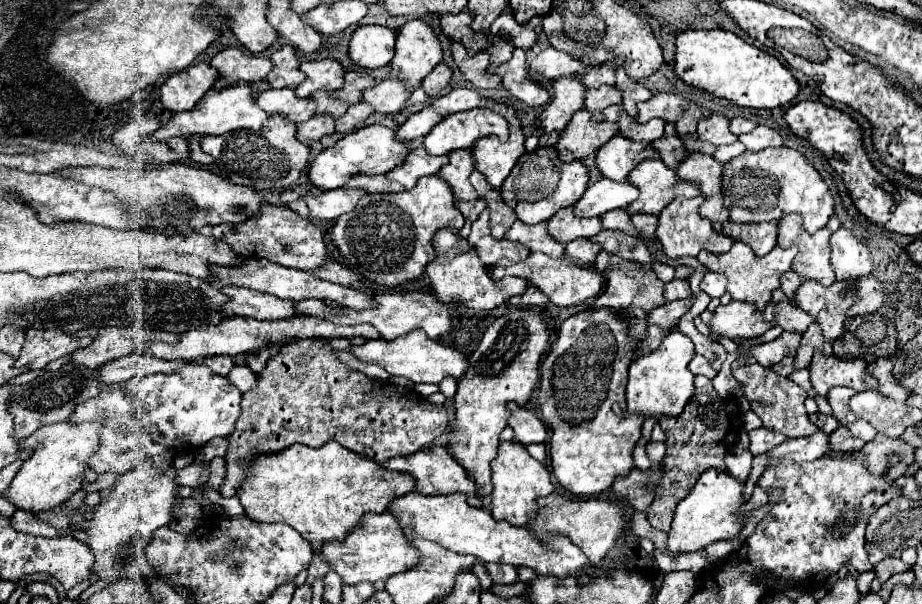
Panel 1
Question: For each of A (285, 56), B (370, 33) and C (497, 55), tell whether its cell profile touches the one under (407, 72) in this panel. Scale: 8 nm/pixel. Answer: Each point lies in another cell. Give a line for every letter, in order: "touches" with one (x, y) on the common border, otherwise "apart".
A: apart
B: touches (394, 46)
C: apart

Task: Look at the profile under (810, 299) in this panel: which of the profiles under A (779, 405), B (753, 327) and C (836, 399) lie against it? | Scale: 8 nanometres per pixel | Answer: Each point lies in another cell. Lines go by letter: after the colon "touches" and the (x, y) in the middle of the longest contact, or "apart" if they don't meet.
A: apart
B: apart
C: apart

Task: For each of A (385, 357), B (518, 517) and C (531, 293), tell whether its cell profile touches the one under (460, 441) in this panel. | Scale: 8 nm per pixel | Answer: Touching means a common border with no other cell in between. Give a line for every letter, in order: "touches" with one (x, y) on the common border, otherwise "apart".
A: touches (467, 368)
B: touches (491, 469)
C: touches (524, 306)

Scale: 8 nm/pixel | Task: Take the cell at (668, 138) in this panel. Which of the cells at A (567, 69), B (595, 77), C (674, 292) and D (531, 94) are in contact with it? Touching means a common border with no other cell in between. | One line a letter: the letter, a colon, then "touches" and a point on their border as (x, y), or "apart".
A: apart
B: apart
C: apart
D: apart

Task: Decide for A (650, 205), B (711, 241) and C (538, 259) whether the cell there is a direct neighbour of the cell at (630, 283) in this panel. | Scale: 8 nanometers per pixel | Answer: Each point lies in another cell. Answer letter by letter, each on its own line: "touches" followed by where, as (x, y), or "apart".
A: apart
B: apart
C: touches (605, 281)

